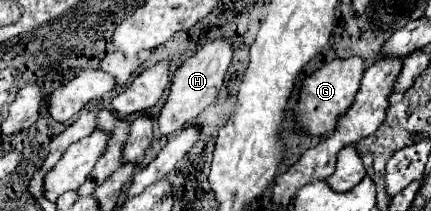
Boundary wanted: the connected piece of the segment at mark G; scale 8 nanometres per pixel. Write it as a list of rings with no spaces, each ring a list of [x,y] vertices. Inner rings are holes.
[[[362,57],[334,59],[304,79],[296,115],[298,115],[298,121],[304,125],[304,129],[308,129],[308,133],[312,133],[312,135],[334,133],[340,113],[344,113],[344,109],[348,109],[348,105],[352,105],[352,101],[356,97],[356,89],[360,89],[360,77],[364,75],[364,69],[366,67],[364,67]]]

